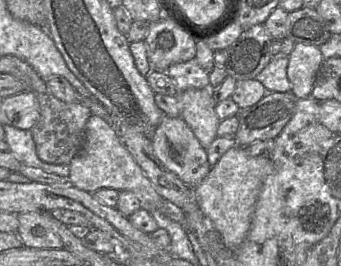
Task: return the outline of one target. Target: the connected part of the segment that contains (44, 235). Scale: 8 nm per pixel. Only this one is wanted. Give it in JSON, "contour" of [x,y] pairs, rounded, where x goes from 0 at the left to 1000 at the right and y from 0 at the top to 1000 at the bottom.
{"contour":[[[91,793],[50,805],[50,883],[67,929],[103,936],[182,936],[185,910],[170,876],[167,823],[147,797]]]}

